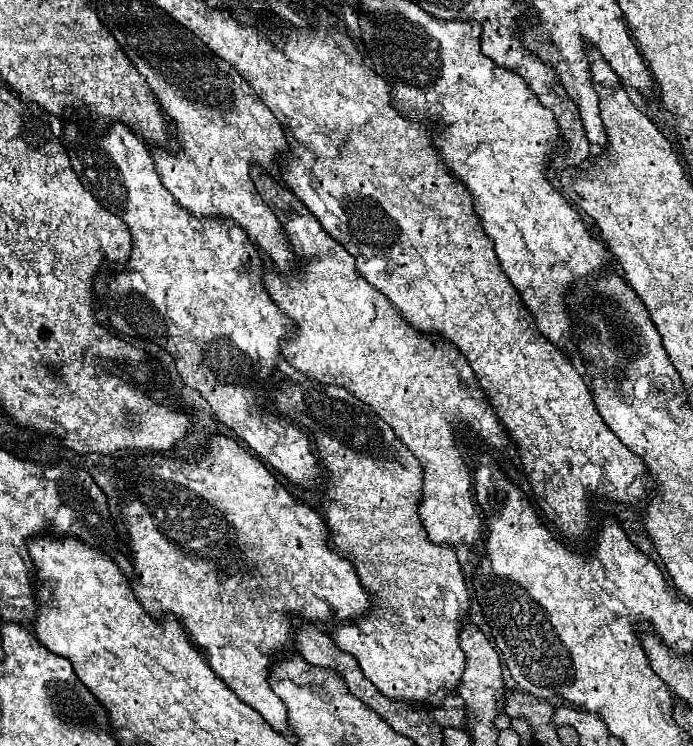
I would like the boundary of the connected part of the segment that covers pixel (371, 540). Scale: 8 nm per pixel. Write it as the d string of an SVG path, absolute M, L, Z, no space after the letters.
M283 381L271 391L271 397L281 413L287 413L297 423L311 429L321 459L329 469L327 491L321 499L331 533L329 547L355 563L363 587L373 597L373 607L365 619L357 619L351 625L341 623L341 627L331 625L329 635L339 649L351 653L359 661L363 675L373 681L383 695L405 703L439 707L443 699L459 687L465 671L465 653L459 647L459 631L469 621L467 613L471 609L471 599L455 551L435 547L421 523L419 503L423 491L423 467L419 459L369 405L357 401L347 391L341 391L341 387Z

